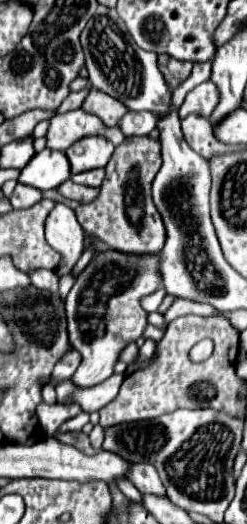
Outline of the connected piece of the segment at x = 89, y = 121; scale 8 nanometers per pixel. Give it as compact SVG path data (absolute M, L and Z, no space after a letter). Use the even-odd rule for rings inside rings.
M74 109L66 113L58 113L50 119L48 133L46 133L46 147L56 151L66 151L74 141L82 139L84 135L104 133L116 147L126 139L120 129L106 129L98 117L86 113L84 109Z

